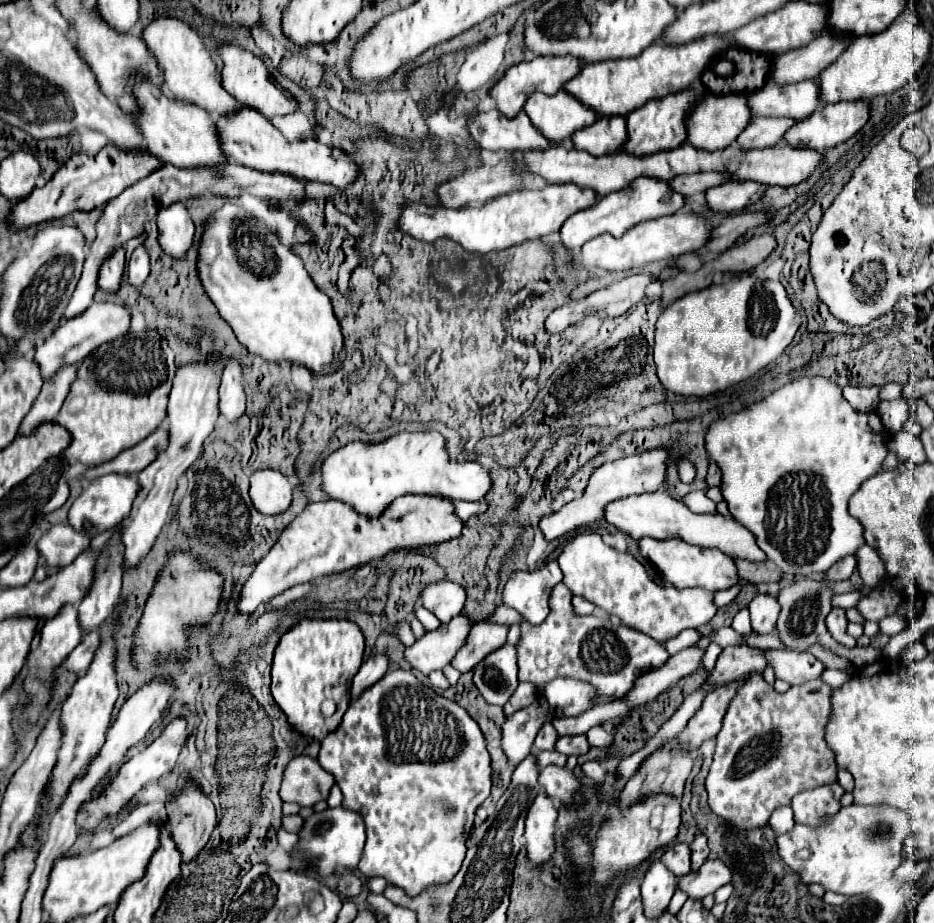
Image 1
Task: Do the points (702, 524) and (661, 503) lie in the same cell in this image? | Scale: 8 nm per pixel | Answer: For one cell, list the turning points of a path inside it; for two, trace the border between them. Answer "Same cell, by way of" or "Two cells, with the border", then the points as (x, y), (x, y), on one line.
Same cell, by way of (682, 514)

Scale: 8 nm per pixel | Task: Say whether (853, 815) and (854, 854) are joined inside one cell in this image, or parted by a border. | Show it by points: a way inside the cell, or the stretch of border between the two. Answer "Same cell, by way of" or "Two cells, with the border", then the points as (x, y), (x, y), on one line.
Same cell, by way of (860, 823)

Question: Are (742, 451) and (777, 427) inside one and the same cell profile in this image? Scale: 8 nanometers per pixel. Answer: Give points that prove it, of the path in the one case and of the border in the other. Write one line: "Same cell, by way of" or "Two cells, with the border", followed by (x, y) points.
Same cell, by way of (750, 453)

